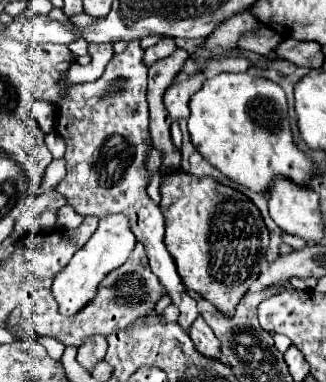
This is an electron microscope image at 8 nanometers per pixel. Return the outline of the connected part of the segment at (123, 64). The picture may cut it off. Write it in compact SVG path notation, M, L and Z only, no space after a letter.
M131 42L123 54L113 56L99 80L71 86L65 92L59 90L59 82L67 76L67 46L35 44L29 50L27 70L39 82L35 86L37 98L55 104L57 132L67 142L67 176L61 180L57 190L67 198L67 204L83 216L97 216L99 220L109 214L129 216L137 242L145 244L153 274L167 288L173 304L181 310L177 324L189 332L199 312L195 300L185 294L185 286L177 274L175 262L165 248L165 218L159 206L147 194L149 172L145 168L145 156L151 148L151 136L147 108L147 66L143 64L143 50L139 48L139 42Z

